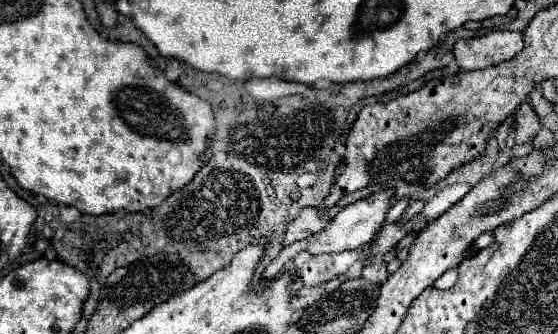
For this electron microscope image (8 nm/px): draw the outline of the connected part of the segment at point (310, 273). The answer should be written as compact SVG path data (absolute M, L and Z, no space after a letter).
M363 249L329 253L329 255L311 255L307 251L301 251L295 257L295 271L299 275L299 281L305 287L313 287L323 281L331 281L341 273L347 273L347 269L353 263L357 263L361 255L363 255Z

